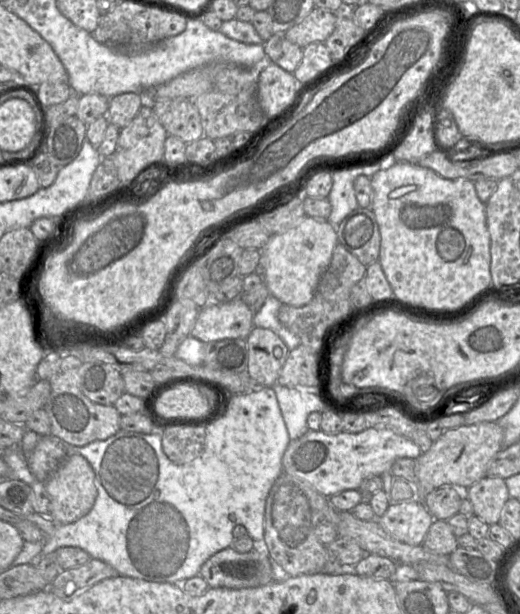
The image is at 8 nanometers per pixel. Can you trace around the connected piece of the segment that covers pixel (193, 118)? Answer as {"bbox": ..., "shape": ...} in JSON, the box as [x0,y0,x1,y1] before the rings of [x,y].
{"bbox":[154,99,204,144],"shape":[[[156,99],[154,112],[167,134],[186,144],[204,136],[201,116],[194,99]]]}

